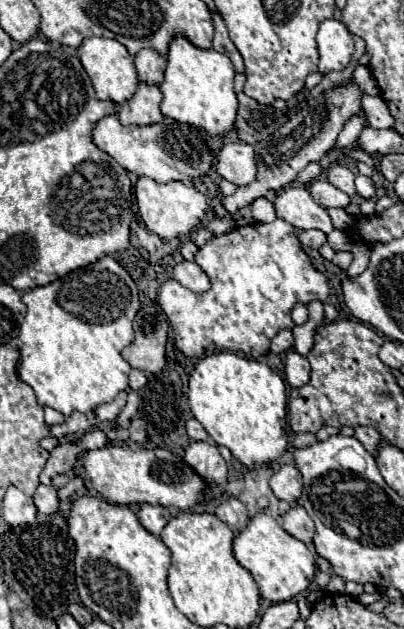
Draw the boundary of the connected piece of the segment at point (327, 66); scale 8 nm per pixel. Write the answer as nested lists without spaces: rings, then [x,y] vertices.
[[[333,18],[325,20],[319,26],[317,44],[319,44],[317,72],[323,76],[329,72],[341,72],[355,52],[353,36],[347,32],[347,26]]]

